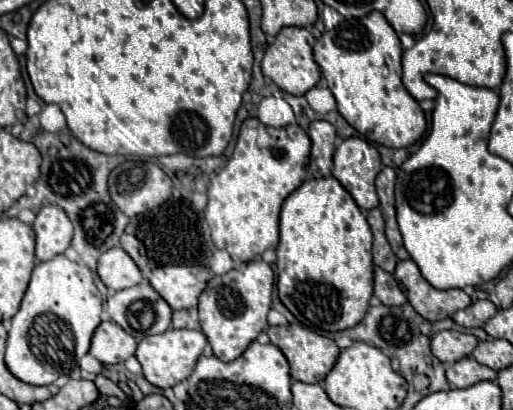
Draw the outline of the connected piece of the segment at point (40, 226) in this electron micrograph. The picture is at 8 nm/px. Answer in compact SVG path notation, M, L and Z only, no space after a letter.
M42 206L32 224L36 232L36 258L50 260L62 254L72 240L72 222L60 206Z

